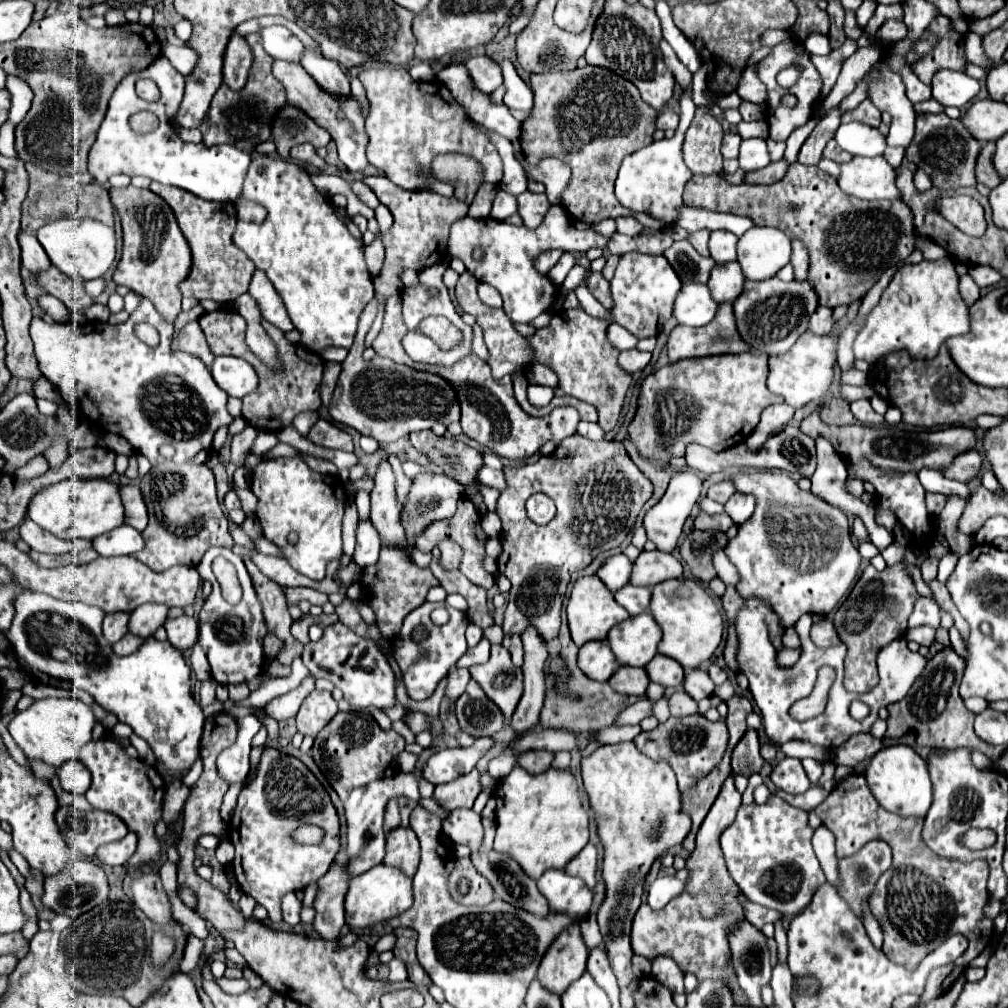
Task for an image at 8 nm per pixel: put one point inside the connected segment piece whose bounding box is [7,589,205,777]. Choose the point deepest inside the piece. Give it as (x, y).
(150, 690)

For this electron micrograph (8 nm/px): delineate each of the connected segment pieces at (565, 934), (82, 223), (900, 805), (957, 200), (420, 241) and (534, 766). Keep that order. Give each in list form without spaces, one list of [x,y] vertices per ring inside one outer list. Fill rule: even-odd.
[[[569,925],[549,945],[541,959],[537,977],[545,983],[545,987],[553,987],[553,991],[561,995],[569,983],[583,975],[587,955],[589,949],[583,941],[579,925]]]
[[[63,217],[57,221],[51,221],[47,225],[43,225],[37,231],[37,239],[43,245],[43,249],[47,251],[51,263],[67,273],[73,279],[97,279],[103,277],[107,273],[107,269],[113,265],[115,261],[115,231],[113,227],[89,219],[89,217]]]
[[[889,745],[875,753],[865,769],[865,779],[869,783],[871,793],[887,811],[897,815],[917,815],[923,817],[933,801],[933,785],[927,769],[927,761],[921,759],[911,747],[907,745]]]
[[[961,195],[961,197],[945,197],[937,203],[941,215],[945,215],[947,221],[951,221],[955,227],[959,227],[961,231],[965,231],[967,235],[973,235],[973,237],[981,237],[985,233],[985,213],[983,213],[983,207],[967,197],[967,195]]]
[[[377,175],[377,177],[365,177],[363,183],[367,183],[377,199],[391,211],[395,223],[389,229],[389,233],[383,237],[385,243],[385,263],[381,267],[379,277],[375,279],[375,289],[385,295],[397,295],[403,285],[399,281],[399,273],[403,269],[415,269],[419,271],[421,267],[435,265],[445,259],[447,255],[447,235],[449,227],[467,215],[469,205],[459,201],[459,199],[447,199],[443,195],[437,195],[433,191],[405,191],[391,183],[389,179]]]
[[[525,751],[517,755],[519,765],[529,773],[543,773],[553,763],[553,753],[549,751]]]

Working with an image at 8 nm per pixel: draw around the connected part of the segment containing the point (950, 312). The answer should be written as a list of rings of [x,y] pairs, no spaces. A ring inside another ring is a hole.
[[[945,257],[939,261],[921,261],[917,265],[903,265],[891,279],[891,283],[887,285],[887,289],[881,293],[879,303],[869,311],[869,315],[865,317],[865,323],[861,327],[861,331],[855,337],[853,343],[853,353],[855,359],[867,361],[867,363],[877,363],[879,359],[883,359],[889,353],[899,353],[899,351],[907,351],[911,359],[923,357],[923,359],[935,359],[941,345],[955,335],[965,335],[969,333],[969,307],[967,303],[961,299],[959,293],[959,277],[955,273],[955,263],[953,259]]]

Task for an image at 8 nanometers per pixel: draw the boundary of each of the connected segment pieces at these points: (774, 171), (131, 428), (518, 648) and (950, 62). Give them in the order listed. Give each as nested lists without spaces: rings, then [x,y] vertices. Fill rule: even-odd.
[[[781,159],[781,161],[769,163],[765,169],[747,173],[745,181],[747,183],[775,183],[775,181],[779,181],[787,173],[787,169],[789,169],[789,163],[785,159]]]
[[[141,299],[141,305],[137,311],[121,325],[111,323],[85,323],[73,327],[73,349],[75,349],[75,381],[79,387],[83,387],[85,395],[99,405],[99,421],[105,431],[113,431],[123,435],[137,453],[147,457],[151,465],[159,465],[163,457],[159,455],[159,445],[173,445],[175,447],[175,463],[205,463],[211,453],[213,435],[221,425],[231,425],[233,417],[227,411],[227,393],[213,381],[209,369],[203,365],[201,359],[189,355],[171,351],[169,343],[173,339],[173,325],[165,323],[153,303],[149,299]],[[137,323],[149,323],[153,325],[159,335],[161,343],[157,347],[145,345],[135,335]]]
[[[505,635],[503,645],[509,649],[509,653],[511,653],[513,663],[517,665],[517,669],[523,669],[523,643],[521,643],[521,637],[519,635],[513,635],[513,637]]]
[[[944,15],[937,17],[937,21],[933,21],[931,31],[937,33],[941,37],[941,41],[921,63],[917,63],[917,67],[913,71],[927,85],[931,85],[935,71],[939,71],[939,69],[965,71],[965,65],[967,65],[964,43],[961,40],[963,36],[951,29],[949,18]]]

